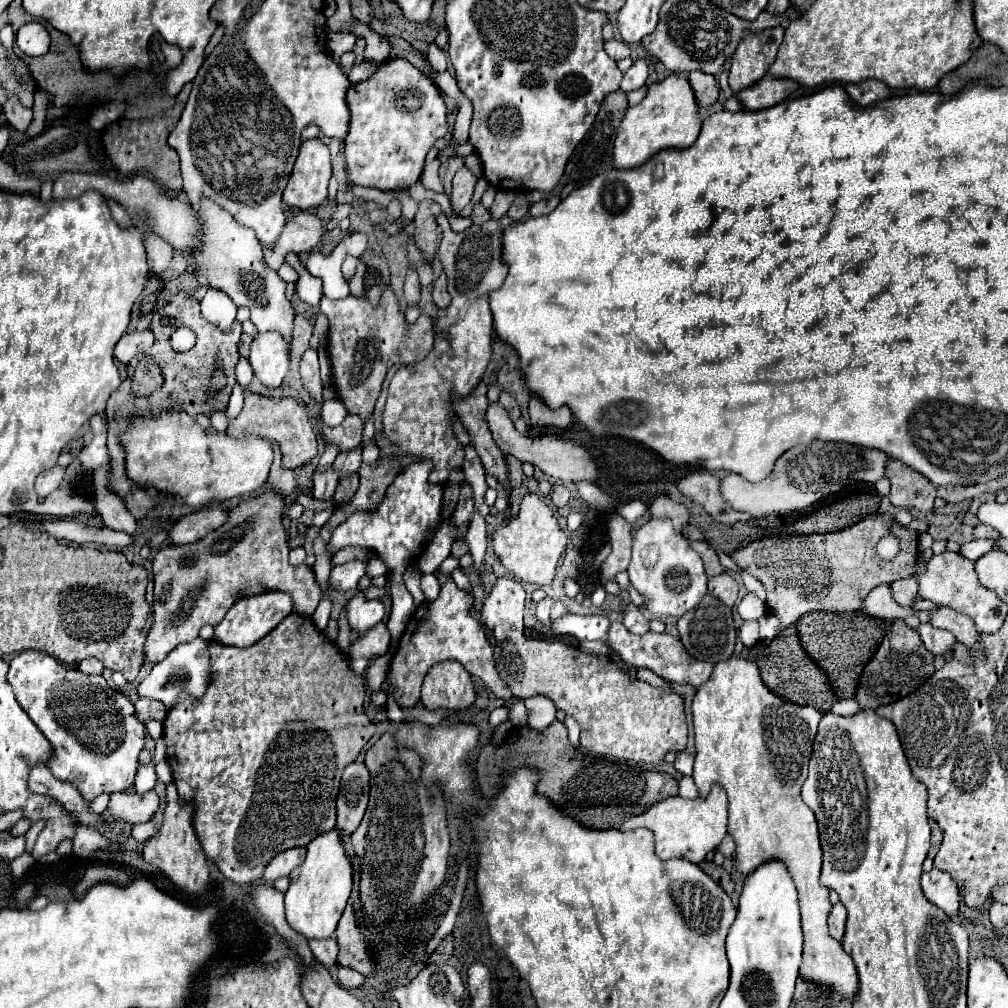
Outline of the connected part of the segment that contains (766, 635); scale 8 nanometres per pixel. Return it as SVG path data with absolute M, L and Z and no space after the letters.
M764 614L762 618L760 618L760 640L772 640L774 636L778 636L776 632L778 632L778 626L780 624L780 616L776 616L776 614Z

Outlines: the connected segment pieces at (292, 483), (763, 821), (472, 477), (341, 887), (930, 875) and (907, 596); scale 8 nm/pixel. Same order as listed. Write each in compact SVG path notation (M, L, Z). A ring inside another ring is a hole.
M276 444L272 445L274 452L274 459L269 473L274 486L282 492L285 496L294 492L297 487L296 480L294 479L294 471L282 468L281 453L278 452Z
M732 654L728 660L720 660L714 664L714 672L706 684L696 690L692 702L694 716L694 736L696 736L696 762L694 762L694 782L702 796L708 794L710 786L718 782L728 794L728 834L736 842L736 868L744 874L752 872L756 864L780 858L786 862L792 872L794 884L800 896L802 910L802 930L804 930L804 960L800 966L800 976L812 982L824 982L846 998L854 998L858 992L858 974L852 964L852 956L844 952L842 942L834 940L828 934L828 908L832 906L828 900L828 888L818 882L820 864L822 864L822 848L816 828L814 812L804 804L800 790L808 774L808 760L812 754L812 744L816 736L818 722L822 714L812 706L798 706L794 702L782 700L762 682L758 664L750 658L742 658Z
M462 446L464 448L464 464L462 464L462 472L466 476L466 482L472 484L472 490L474 490L474 502L476 502L476 508L480 510L482 516L488 516L490 514L490 506L486 506L482 502L482 496L486 492L486 478L484 478L484 468L482 468L482 462L478 458L478 454L474 452L472 446Z
M336 830L326 832L326 836L316 836L308 844L306 860L290 872L290 886L286 890L286 920L302 934L306 940L326 940L336 932L336 924L346 908L352 890L352 866L344 848L340 844L340 836Z
M932 868L930 872L924 872L922 874L922 892L932 904L942 908L948 916L958 914L960 894L958 894L956 884L952 882L952 878L946 872L936 870L936 868Z
M910 576L904 580L898 580L894 584L890 584L892 596L900 606L912 606L916 600L916 576Z

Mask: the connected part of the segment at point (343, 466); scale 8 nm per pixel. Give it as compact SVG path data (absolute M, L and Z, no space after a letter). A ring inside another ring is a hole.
M360 446L340 452L334 460L334 468L340 470L340 476L350 476L350 474L358 472L360 464L362 464L362 448Z

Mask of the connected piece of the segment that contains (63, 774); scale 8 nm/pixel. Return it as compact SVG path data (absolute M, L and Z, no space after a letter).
M26 650L20 652L20 656L12 658L8 682L12 684L16 700L22 706L22 710L30 716L30 720L50 742L52 754L46 760L46 764L58 780L76 786L86 802L92 802L100 794L124 792L134 784L138 772L138 752L144 748L146 728L144 722L138 720L134 704L128 694L110 688L104 676L86 676L80 670L66 668L52 656L36 650Z

